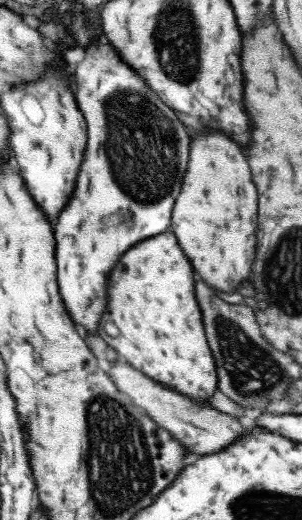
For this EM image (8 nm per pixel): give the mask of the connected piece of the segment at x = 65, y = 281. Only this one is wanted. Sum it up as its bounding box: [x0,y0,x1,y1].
[54,36,192,333]

